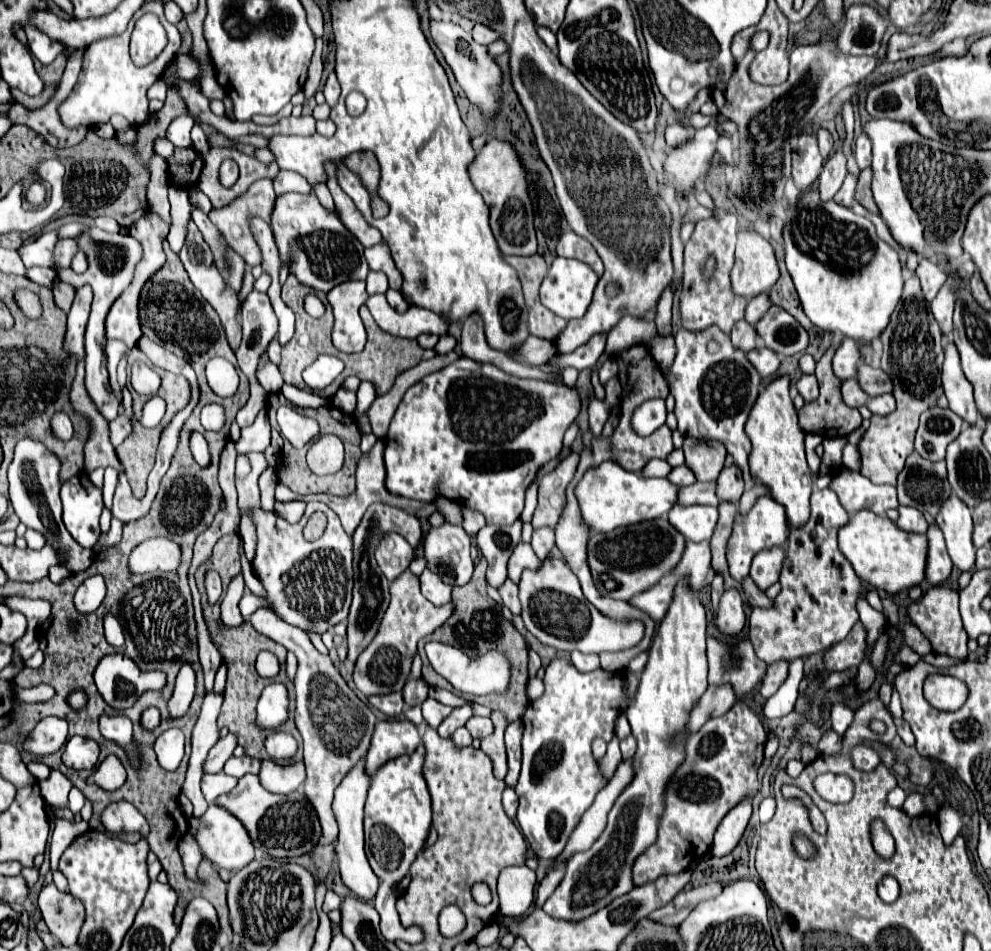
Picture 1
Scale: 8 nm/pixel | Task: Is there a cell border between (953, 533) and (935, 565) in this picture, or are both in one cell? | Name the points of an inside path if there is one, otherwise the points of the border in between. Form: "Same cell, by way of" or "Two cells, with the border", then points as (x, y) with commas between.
Two cells, with the border (935, 522), (939, 525), (939, 528), (943, 533), (946, 542), (946, 547), (948, 553), (951, 556), (953, 566)

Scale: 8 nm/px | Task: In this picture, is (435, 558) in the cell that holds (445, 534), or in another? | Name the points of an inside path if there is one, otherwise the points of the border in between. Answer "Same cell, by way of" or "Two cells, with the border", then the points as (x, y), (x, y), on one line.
Same cell, by way of (443, 548)

